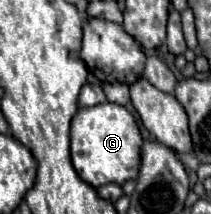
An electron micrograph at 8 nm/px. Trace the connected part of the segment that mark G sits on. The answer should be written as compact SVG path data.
M104 102L92 108L78 108L72 120L72 164L78 176L90 186L98 188L110 182L124 184L138 176L138 162L142 156L142 134L134 116L120 104Z

